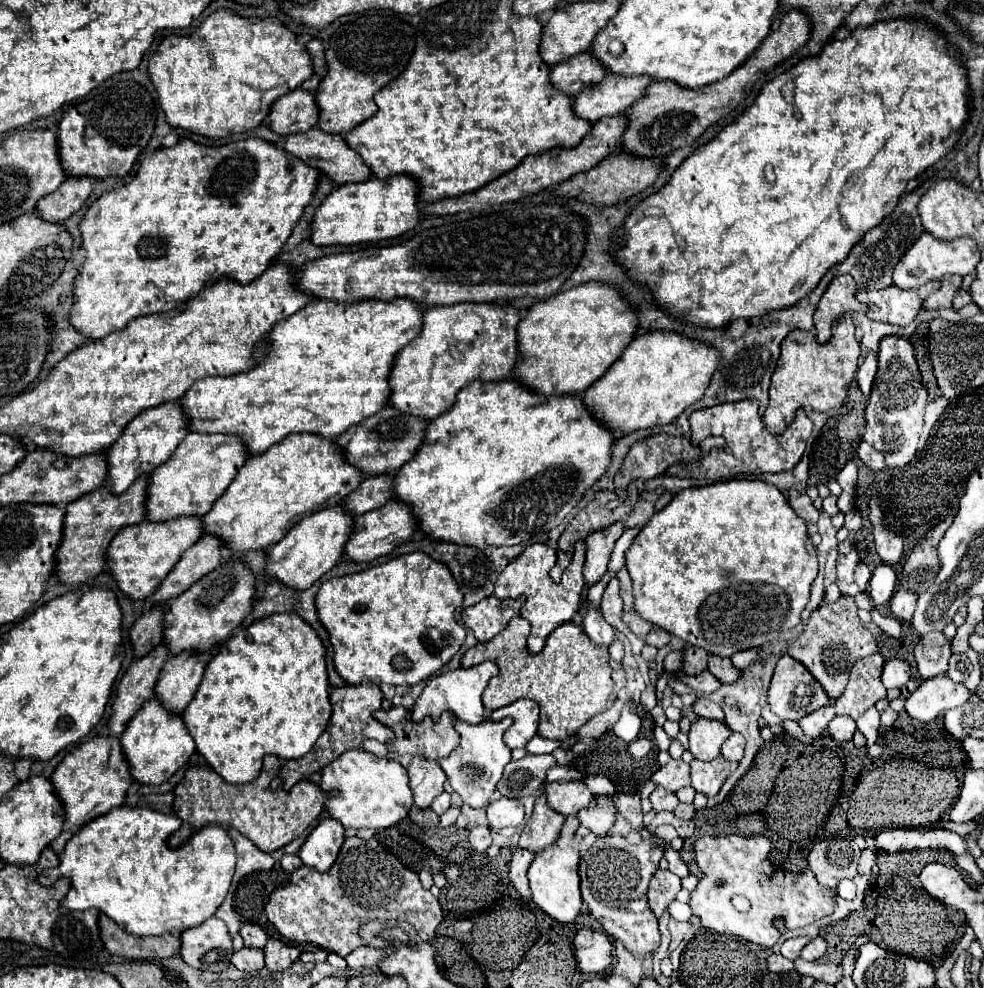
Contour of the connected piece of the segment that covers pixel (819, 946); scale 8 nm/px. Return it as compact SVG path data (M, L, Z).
M817 936L801 950L801 958L803 960L819 960L825 956L825 952L827 952L827 942L821 936Z

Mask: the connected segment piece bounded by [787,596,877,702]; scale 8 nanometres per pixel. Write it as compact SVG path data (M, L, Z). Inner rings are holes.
M841 596L837 602L821 602L811 612L803 634L787 650L791 658L801 662L813 674L813 678L819 680L829 696L829 702L835 702L835 698L843 694L851 666L857 658L867 656L869 652L877 652L877 640L867 630L867 626L861 624L857 616L857 606L851 596Z

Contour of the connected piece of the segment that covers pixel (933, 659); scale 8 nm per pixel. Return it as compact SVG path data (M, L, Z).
M933 630L917 640L915 648L915 662L917 670L923 678L933 678L947 672L947 664L951 658L951 642L945 638L943 632Z

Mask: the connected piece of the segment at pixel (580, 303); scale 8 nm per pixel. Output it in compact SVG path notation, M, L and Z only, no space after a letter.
M587 282L567 292L539 300L517 326L519 358L513 366L513 380L543 396L581 394L597 382L607 368L629 346L637 330L637 314L623 300L621 292Z

